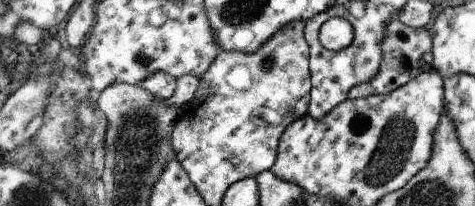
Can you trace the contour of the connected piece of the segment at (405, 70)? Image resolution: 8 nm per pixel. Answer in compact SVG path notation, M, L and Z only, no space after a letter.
M397 17L390 20L389 29L386 32L383 50L385 59L381 72L370 83L357 85L349 92L348 99L362 99L372 95L387 94L401 85L408 84L411 79L417 79L421 73L433 69L433 51L430 33L425 28L412 29L404 25Z

